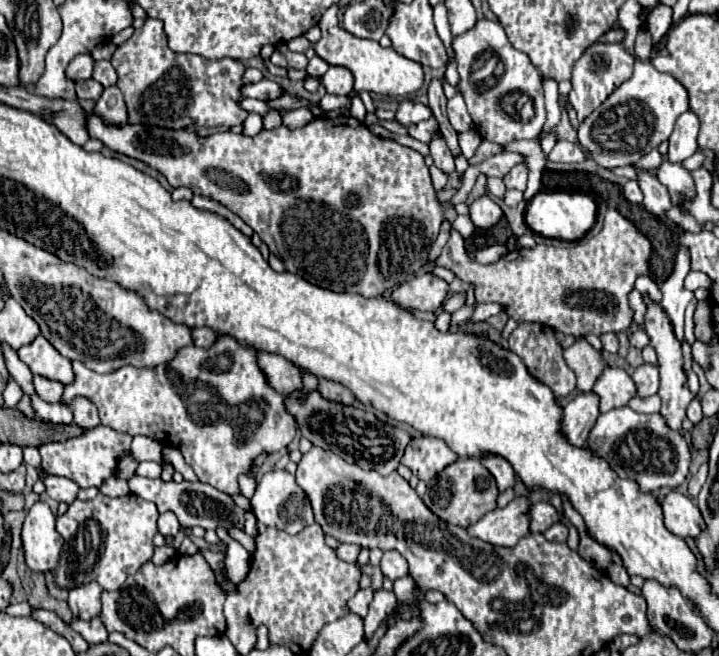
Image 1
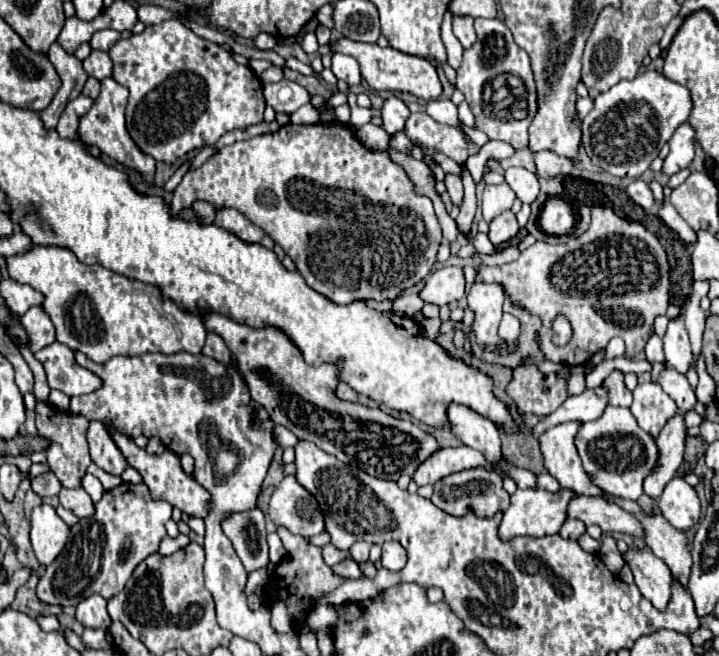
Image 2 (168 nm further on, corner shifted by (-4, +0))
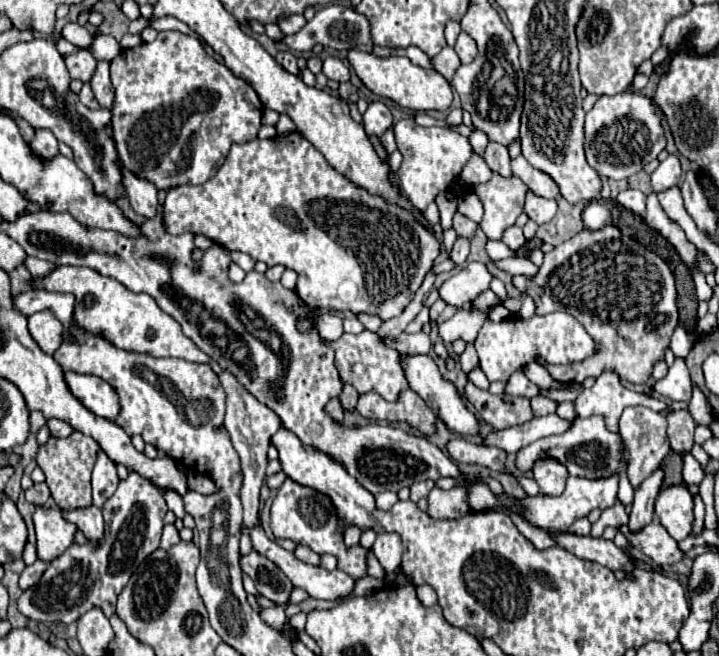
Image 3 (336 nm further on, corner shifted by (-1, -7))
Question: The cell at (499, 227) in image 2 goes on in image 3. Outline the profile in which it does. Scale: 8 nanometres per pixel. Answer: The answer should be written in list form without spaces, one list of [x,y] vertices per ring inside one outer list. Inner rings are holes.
[[[516,225],[510,227],[510,229],[506,229],[502,241],[504,241],[510,249],[514,249],[514,251],[518,251],[518,249],[526,243],[526,239],[524,239],[524,235],[522,235],[522,229],[516,227]]]

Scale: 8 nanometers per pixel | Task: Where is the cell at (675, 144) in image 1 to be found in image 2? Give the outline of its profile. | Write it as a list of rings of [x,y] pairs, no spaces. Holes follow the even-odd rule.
[[[683,122],[675,130],[673,138],[669,140],[669,146],[671,146],[671,152],[665,158],[663,172],[671,176],[671,174],[687,168],[691,164],[691,160],[695,158],[695,132],[689,122]]]

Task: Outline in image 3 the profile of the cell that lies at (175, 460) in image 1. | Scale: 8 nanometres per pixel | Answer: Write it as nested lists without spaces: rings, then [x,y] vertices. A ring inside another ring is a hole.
[[[102,451],[98,455],[98,461],[96,461],[96,467],[94,467],[94,473],[92,473],[92,497],[94,497],[94,505],[98,509],[102,509],[106,499],[110,499],[114,495],[116,485],[118,485],[116,465]]]

